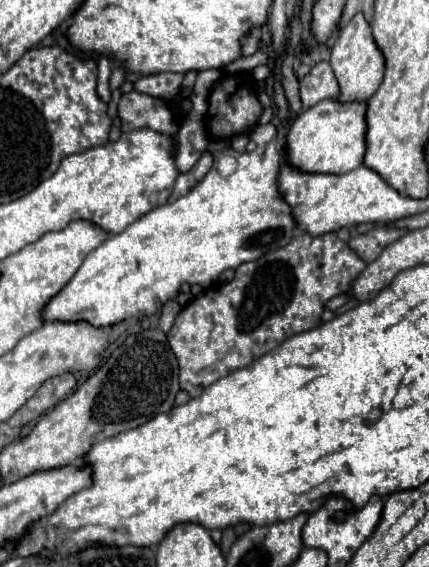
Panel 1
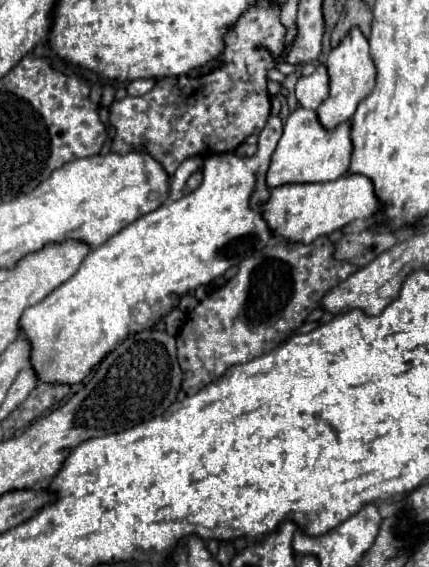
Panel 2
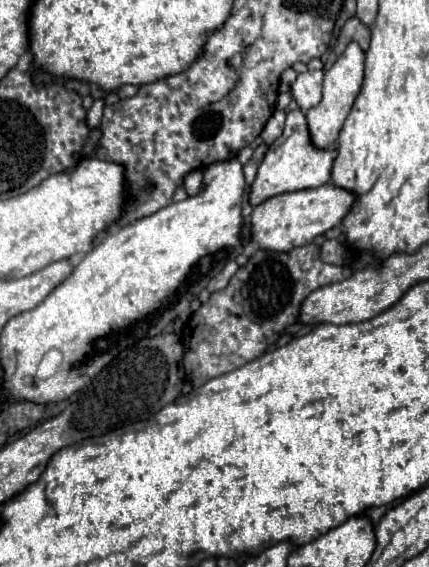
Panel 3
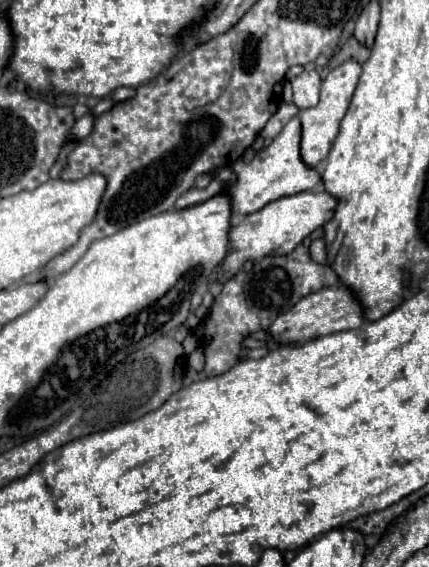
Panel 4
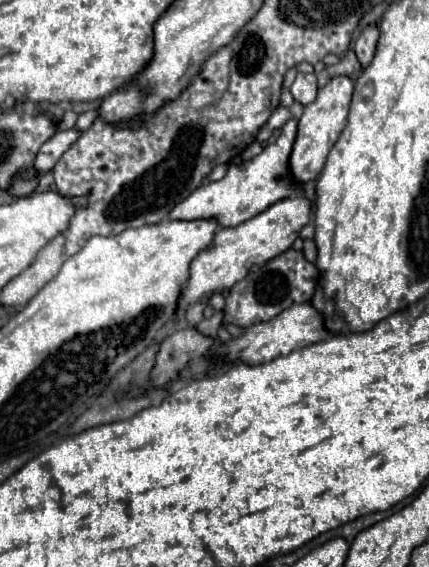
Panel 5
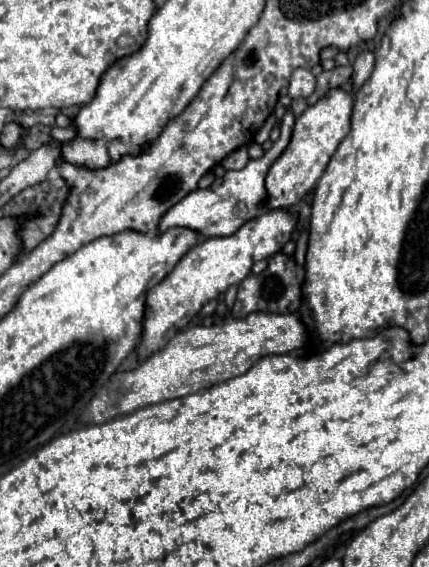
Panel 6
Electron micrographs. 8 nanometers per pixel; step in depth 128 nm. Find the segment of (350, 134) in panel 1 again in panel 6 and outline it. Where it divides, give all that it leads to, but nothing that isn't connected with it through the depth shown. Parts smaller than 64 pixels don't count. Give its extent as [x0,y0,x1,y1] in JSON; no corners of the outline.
[160,110,294,236]

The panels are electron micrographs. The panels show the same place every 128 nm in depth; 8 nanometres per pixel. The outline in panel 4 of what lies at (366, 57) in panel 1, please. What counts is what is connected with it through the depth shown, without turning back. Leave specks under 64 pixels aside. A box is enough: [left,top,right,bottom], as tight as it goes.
[300,60,362,166]

